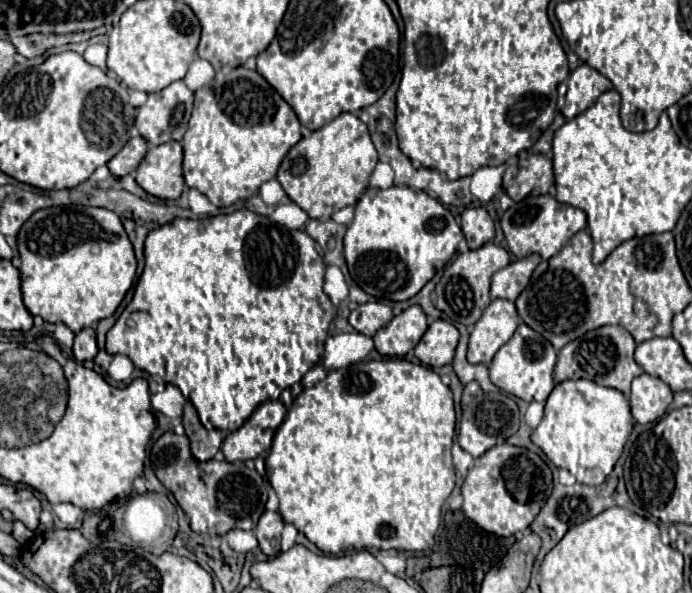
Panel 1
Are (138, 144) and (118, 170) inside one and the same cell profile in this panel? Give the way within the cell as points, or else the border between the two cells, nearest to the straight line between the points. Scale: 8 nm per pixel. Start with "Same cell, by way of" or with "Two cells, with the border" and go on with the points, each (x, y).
Same cell, by way of (134, 160)

